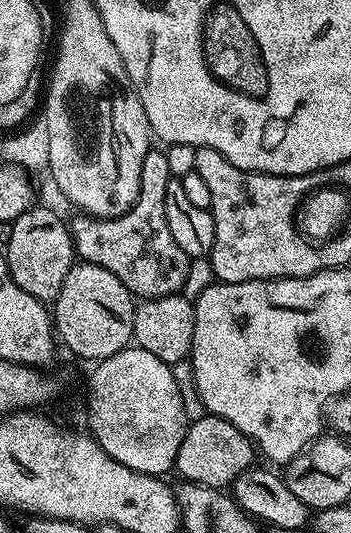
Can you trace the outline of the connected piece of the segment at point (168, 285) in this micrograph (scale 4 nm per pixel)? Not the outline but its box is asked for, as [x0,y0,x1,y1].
[72,147,192,299]

